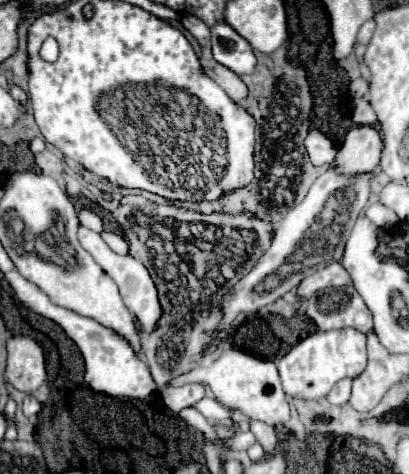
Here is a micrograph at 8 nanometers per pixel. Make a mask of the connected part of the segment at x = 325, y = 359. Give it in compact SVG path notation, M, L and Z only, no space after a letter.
M340 328L330 332L314 332L298 342L278 362L282 388L292 398L318 400L342 378L356 378L366 368L366 336L354 328Z

